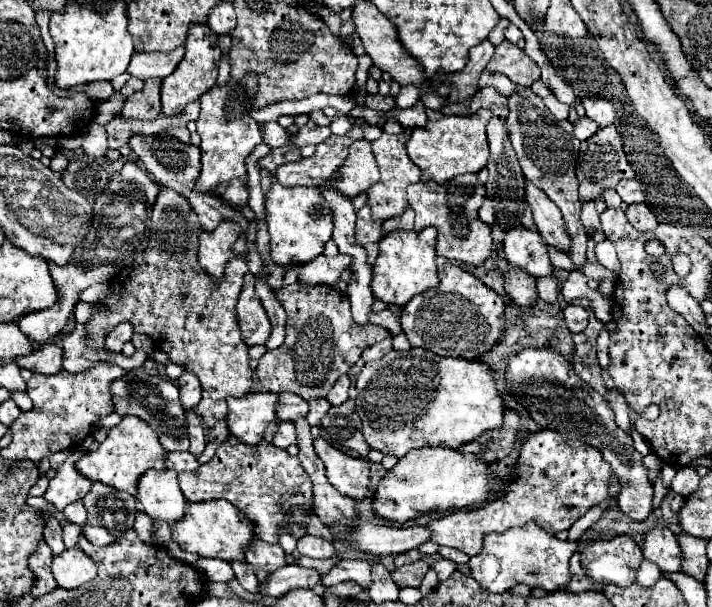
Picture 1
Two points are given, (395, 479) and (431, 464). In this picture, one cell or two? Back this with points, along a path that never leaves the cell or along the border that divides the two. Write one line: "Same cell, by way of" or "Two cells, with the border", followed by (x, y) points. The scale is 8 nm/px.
Same cell, by way of (401, 489)

